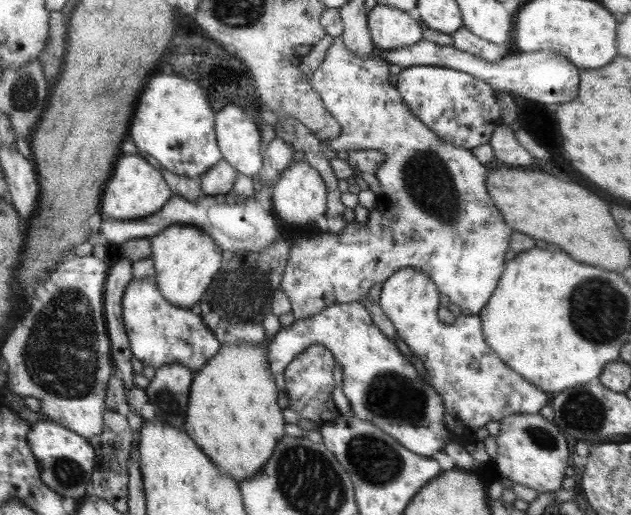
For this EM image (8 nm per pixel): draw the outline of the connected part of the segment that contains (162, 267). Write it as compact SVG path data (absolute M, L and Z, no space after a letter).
M170 225L149 239L149 258L154 266L157 288L161 296L173 306L195 309L198 298L208 289L208 285L218 273L221 250L204 231L186 225Z

